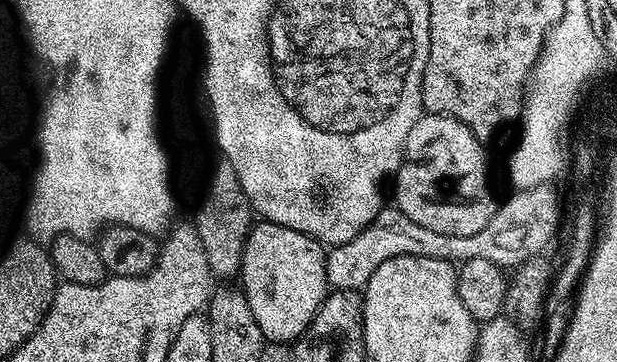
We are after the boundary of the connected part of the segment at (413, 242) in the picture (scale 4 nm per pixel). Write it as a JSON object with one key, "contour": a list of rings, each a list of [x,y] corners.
{"contour":[[[539,184],[535,188],[520,188],[493,211],[491,220],[475,232],[475,236],[447,236],[443,232],[434,232],[415,224],[396,205],[382,205],[381,210],[351,240],[342,246],[334,246],[325,255],[327,280],[333,290],[360,291],[371,280],[375,268],[395,256],[427,256],[431,260],[443,260],[460,264],[471,260],[491,260],[491,264],[502,268],[516,268],[521,263],[540,255],[540,250],[557,234],[557,225],[561,222],[561,206],[557,203],[557,194],[552,185]]]}

